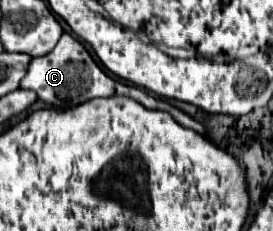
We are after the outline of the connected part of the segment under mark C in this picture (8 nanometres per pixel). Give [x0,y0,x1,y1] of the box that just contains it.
[21,34,205,134]

